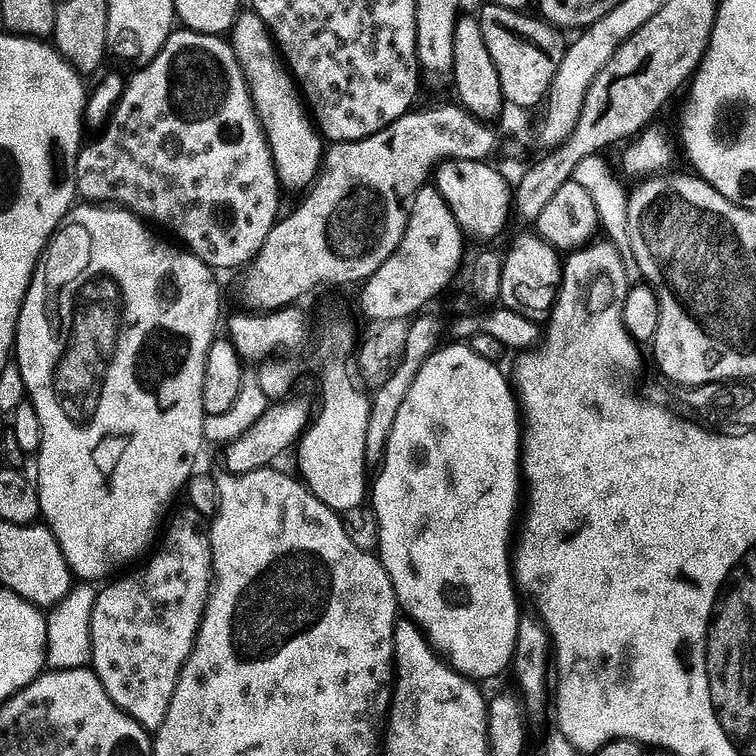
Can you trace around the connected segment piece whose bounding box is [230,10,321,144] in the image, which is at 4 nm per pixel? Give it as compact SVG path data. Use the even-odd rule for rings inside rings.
M241 11L230 31L230 43L248 79L252 100L256 104L256 113L264 124L264 133L267 135L276 132L276 136L284 136L284 140L292 140L292 144L296 144L296 140L318 139L321 135L266 22L262 22L262 18L256 12Z

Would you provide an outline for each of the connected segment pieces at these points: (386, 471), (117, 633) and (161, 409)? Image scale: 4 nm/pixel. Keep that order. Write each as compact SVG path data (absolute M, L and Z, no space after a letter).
M467 343L450 344L449 348L444 346L432 353L406 395L406 402L403 402L394 428L390 431L383 463L378 468L380 473L377 476L375 473L370 488L370 507L377 516L377 528L380 531L378 559L394 586L396 602L402 606L403 615L418 625L428 643L457 672L470 680L485 682L513 667L522 613L516 588L512 585L512 556L508 553L508 547L512 544L512 523L516 520L516 499L520 496L520 412L516 409L516 400L512 397L507 378L496 369L499 367L493 361L482 358Z
M191 506L185 507L185 512L180 512L173 518L172 525L166 532L167 528L162 536L164 549L141 572L129 571L124 574L129 576L121 575L116 578L121 580L113 579L104 586L109 588L99 589L92 615L90 667L102 686L106 686L106 692L110 694L112 701L149 734L159 732L162 722L166 722L166 714L170 710L170 702L174 698L174 690L180 681L184 663L196 649L200 626L205 623L204 612L208 608L208 597L212 595L214 583L212 538L204 516Z
M91 202L73 207L61 224L60 231L49 242L44 257L36 265L36 273L18 320L14 364L22 374L27 399L38 410L38 418L42 422L42 446L35 457L37 476L34 476L40 495L40 515L54 538L58 538L58 546L62 546L62 554L72 567L73 577L84 582L107 581L113 574L132 566L127 564L134 563L155 540L157 543L158 533L161 531L160 519L163 518L164 511L171 506L176 492L185 491L186 485L197 471L195 468L200 460L200 451L206 448L202 386L206 382L206 362L212 343L218 339L216 327L220 324L217 273L192 252L175 243L172 245L159 240L151 230L153 231L141 217L126 208Z

